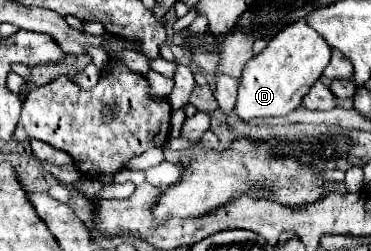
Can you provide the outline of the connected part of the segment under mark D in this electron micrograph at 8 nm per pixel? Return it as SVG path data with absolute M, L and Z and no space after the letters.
M306 19L284 27L276 37L272 37L260 55L254 55L246 63L234 113L242 121L288 115L302 103L306 91L320 79L324 67L330 63L330 51L328 43L324 43L324 39L306 25Z

